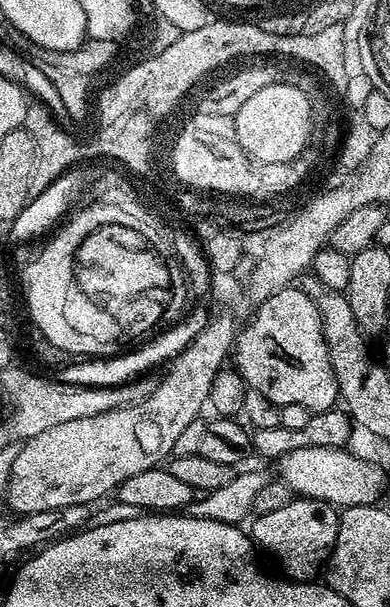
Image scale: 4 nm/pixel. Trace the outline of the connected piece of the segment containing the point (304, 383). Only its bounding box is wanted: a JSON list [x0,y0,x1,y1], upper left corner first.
[233,285,340,413]

